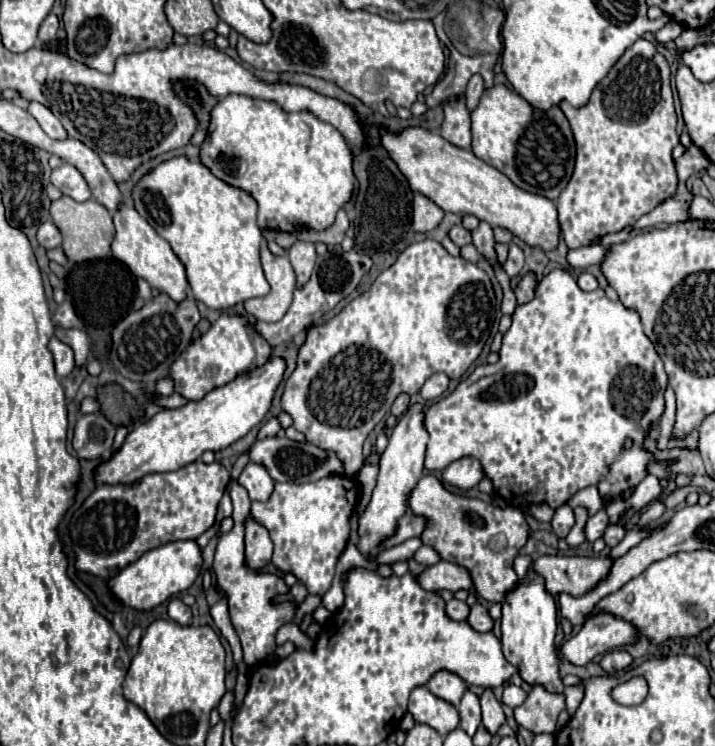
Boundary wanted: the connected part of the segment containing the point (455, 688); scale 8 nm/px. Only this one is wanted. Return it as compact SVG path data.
M440 670L440 672L436 672L430 680L428 680L428 690L432 692L432 694L436 694L438 698L442 698L442 700L446 700L446 702L450 702L450 704L454 704L454 706L458 706L460 704L460 698L462 698L462 694L466 692L466 682L460 678L460 676L456 676L454 672L448 672L448 670Z

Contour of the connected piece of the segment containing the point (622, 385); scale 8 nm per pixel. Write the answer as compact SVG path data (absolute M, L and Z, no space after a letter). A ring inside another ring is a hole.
M552 270L538 282L536 296L528 304L520 304L516 308L516 312L512 314L512 326L504 334L498 356L500 356L500 360L496 364L476 366L474 372L468 378L464 378L452 394L440 398L426 410L424 426L430 432L430 442L428 442L428 450L426 450L426 468L428 470L444 470L450 462L454 462L462 456L472 456L482 464L484 474L492 480L494 492L500 498L504 498L508 504L524 506L526 502L544 502L550 508L558 508L558 506L566 504L572 498L572 494L576 494L578 490L582 490L586 486L596 486L604 500L618 500L624 496L626 490L636 488L640 484L640 480L644 480L644 476L648 474L646 472L648 464L656 462L654 454L644 448L644 440L650 432L650 426L656 420L660 420L660 416L664 414L664 392L668 386L668 376L664 372L664 364L662 364L660 356L656 354L650 338L642 330L640 316L636 310L626 308L622 302L608 300L602 288L592 290L592 292L580 290L568 270ZM628 438L632 440L630 448L624 446L624 442Z

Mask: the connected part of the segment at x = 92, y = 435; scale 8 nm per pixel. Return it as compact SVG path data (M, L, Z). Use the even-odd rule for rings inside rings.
M100 412L84 414L74 426L72 446L78 458L100 458L112 450L116 426Z

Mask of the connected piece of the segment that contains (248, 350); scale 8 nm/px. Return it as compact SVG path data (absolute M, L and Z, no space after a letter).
M222 312L210 330L196 340L190 340L186 350L170 364L168 378L174 380L174 390L186 400L202 400L212 388L228 384L240 374L250 372L252 368L264 366L270 360L272 346L264 336L254 328L254 320L244 314L226 314Z

